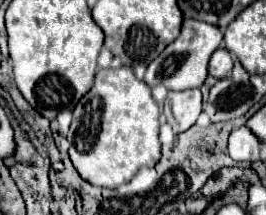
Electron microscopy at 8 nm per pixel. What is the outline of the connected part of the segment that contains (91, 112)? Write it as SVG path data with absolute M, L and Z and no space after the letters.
M129 67L119 69L101 69L95 75L95 83L89 93L77 103L73 111L73 123L67 135L71 147L69 157L77 173L97 187L115 189L127 183L141 167L155 167L161 159L161 143L159 143L159 107L151 97L149 87L139 81Z

